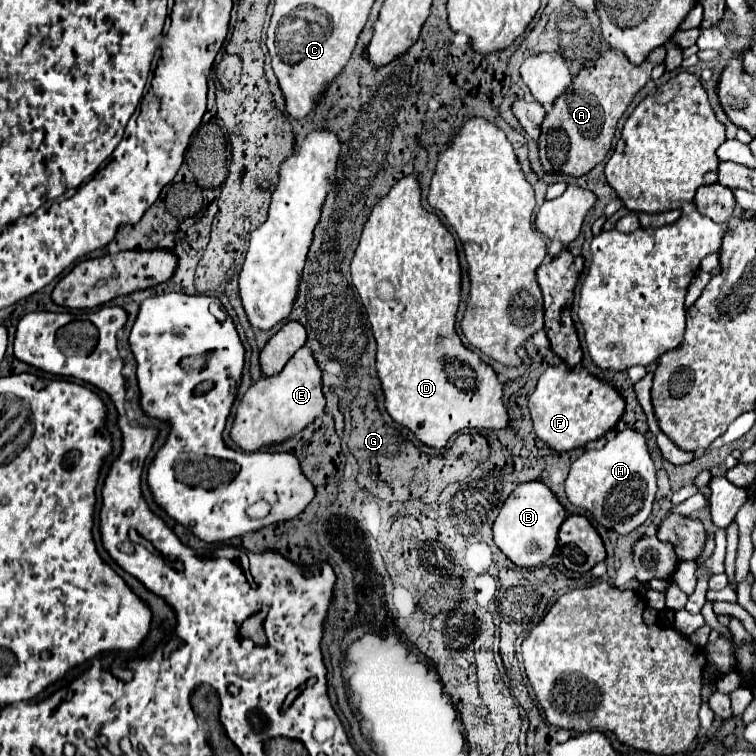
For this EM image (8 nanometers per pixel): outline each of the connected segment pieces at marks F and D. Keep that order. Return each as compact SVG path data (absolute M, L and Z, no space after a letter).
M566 362L550 366L538 380L528 402L534 432L554 450L574 450L590 440L602 438L624 414L624 396L608 382L592 376L586 368L570 368Z
M416 174L404 176L398 184L394 184L394 188L388 192L388 196L384 196L376 204L376 208L372 210L368 222L364 224L364 232L362 232L360 244L358 244L356 252L354 252L350 270L352 270L352 282L354 282L354 286L356 286L356 290L358 290L360 298L362 298L362 304L364 304L364 308L368 312L368 320L372 324L372 334L374 334L376 344L378 344L376 370L378 370L378 376L382 380L382 390L384 390L384 396L386 396L386 410L394 420L398 424L406 426L406 428L410 428L424 444L434 446L434 448L444 448L448 438L454 432L464 430L464 428L492 428L492 430L508 428L510 418L508 418L508 410L506 410L506 406L502 402L502 384L500 384L496 372L492 370L492 366L482 362L478 354L468 350L462 344L462 340L458 338L458 334L456 334L456 312L458 312L458 306L460 306L460 292L462 292L462 270L460 270L460 264L458 264L456 244L454 244L452 234L438 220L438 216L432 214L432 212L426 212L422 208L422 204L420 204L420 182L418 182Z

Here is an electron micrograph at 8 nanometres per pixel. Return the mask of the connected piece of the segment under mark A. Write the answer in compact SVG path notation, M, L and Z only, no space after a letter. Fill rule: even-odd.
M658 46L640 66L636 66L622 52L610 50L600 56L592 68L582 68L580 74L572 80L574 84L570 84L568 92L556 100L552 112L548 112L544 118L542 134L538 140L544 170L582 176L590 172L598 162L602 162L612 146L618 118L632 102L632 96L650 80L652 68L658 62L664 62L664 56L664 46Z

